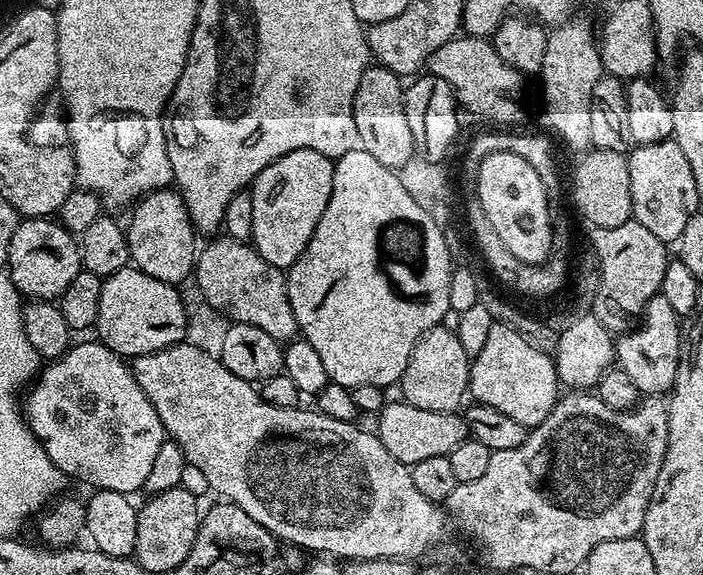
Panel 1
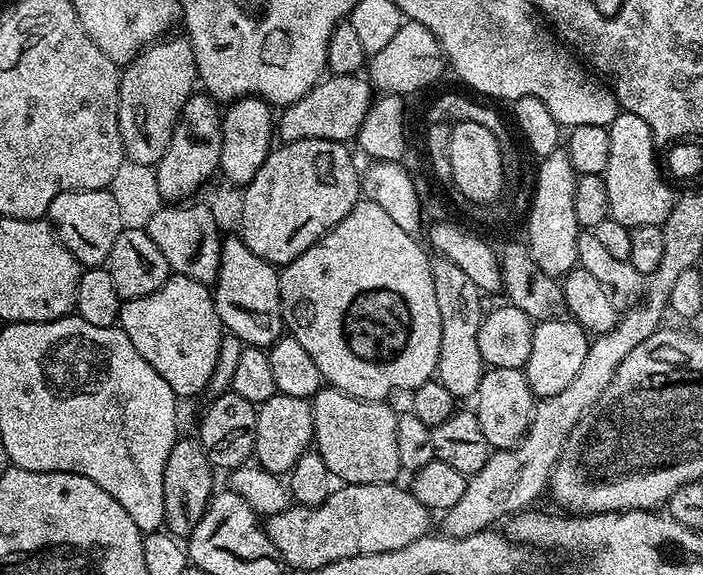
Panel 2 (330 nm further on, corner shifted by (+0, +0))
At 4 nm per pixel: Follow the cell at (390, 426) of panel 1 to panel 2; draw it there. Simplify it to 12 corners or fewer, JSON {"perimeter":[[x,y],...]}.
{"perimeter":[[331,386],[314,451],[344,484],[401,475],[398,412]]}

